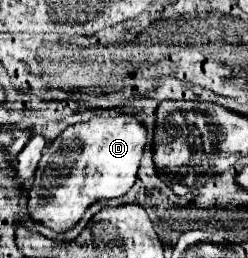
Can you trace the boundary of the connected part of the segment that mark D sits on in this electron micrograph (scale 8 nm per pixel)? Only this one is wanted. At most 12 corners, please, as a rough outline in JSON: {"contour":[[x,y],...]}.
{"contour":[[129,113],[67,127],[37,165],[29,219],[65,233],[137,179]]}

